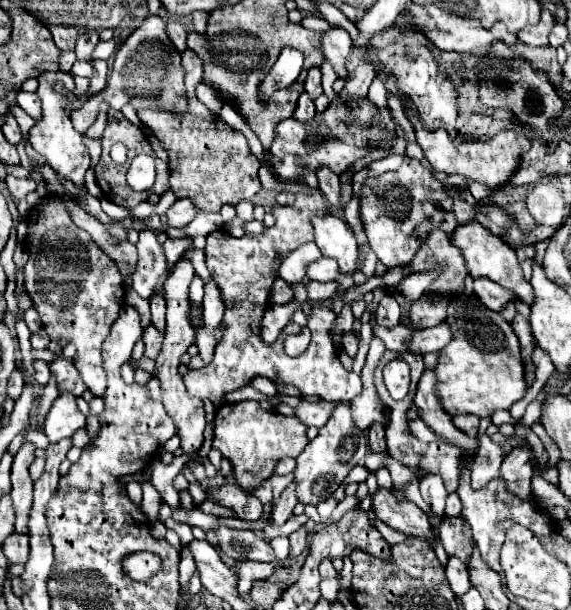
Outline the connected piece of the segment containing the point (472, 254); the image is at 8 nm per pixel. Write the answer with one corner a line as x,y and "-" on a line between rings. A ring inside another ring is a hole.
471,221
467,225
455,227
455,231
449,235
449,239
461,251
461,255
465,259
465,267
467,267
467,271
469,271
469,275
473,279
477,279
477,277
491,279
491,281
499,283
501,287
511,289
521,301
533,303
535,295
531,291
531,285
523,279
523,271
521,271
521,265
517,261
515,251
507,243
503,243
497,235
491,235
491,231
487,231
487,229
481,227
481,223

